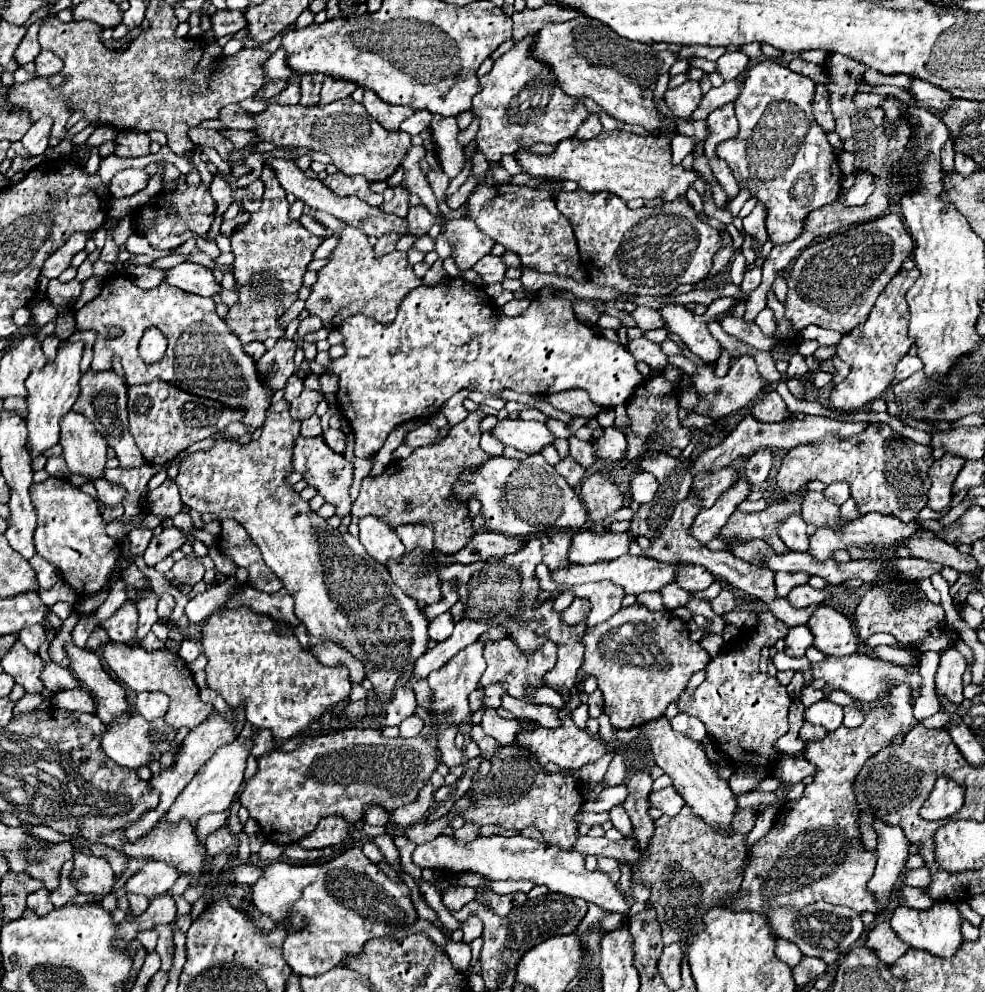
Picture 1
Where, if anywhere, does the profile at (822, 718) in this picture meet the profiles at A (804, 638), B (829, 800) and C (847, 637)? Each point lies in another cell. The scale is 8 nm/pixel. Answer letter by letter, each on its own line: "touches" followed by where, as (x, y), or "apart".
A: apart
B: touches (835, 729)
C: apart

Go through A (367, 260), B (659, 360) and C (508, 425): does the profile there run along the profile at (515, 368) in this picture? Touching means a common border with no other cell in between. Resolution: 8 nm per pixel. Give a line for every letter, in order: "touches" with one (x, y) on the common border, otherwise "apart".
A: touches (377, 319)
B: touches (631, 354)
C: apart

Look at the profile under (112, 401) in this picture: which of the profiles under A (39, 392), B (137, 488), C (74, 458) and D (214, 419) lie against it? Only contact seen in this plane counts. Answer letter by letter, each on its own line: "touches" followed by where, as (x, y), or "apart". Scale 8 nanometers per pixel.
A: touches (79, 391)
B: touches (132, 466)
C: touches (93, 425)
D: touches (128, 428)

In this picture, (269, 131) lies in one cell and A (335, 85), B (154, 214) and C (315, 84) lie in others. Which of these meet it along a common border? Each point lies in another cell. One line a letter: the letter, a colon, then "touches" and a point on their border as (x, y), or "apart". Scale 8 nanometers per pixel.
A: touches (335, 99)
B: apart
C: touches (308, 105)

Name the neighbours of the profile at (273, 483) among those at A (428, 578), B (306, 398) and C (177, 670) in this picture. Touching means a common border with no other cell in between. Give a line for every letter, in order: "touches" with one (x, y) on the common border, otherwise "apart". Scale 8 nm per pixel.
A: touches (397, 585)
B: touches (293, 418)
C: apart

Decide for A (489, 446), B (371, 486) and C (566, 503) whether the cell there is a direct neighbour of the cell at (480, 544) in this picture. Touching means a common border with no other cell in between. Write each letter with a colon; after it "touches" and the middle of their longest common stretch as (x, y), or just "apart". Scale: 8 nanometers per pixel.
A: apart
B: touches (465, 545)
C: touches (506, 534)

